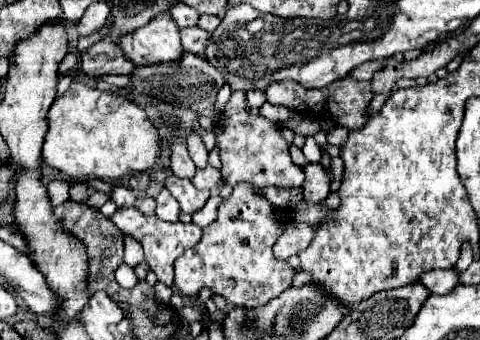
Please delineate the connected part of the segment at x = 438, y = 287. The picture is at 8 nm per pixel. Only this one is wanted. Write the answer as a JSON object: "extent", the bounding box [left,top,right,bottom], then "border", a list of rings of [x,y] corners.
{"extent":[420,270,458,294],"border":[[[432,270],[422,274],[420,282],[424,282],[430,294],[448,294],[458,284],[458,274],[454,270]]]}

